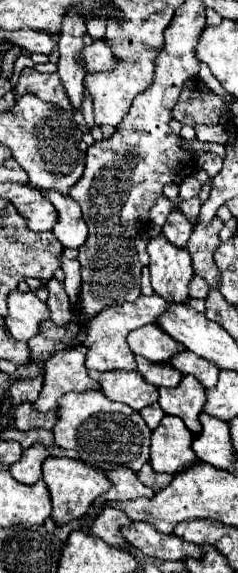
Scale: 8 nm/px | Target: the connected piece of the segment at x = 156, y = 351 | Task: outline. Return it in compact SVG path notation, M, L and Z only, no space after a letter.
M143 325L127 335L127 343L135 355L143 355L153 363L167 363L185 347L161 331L157 325Z

